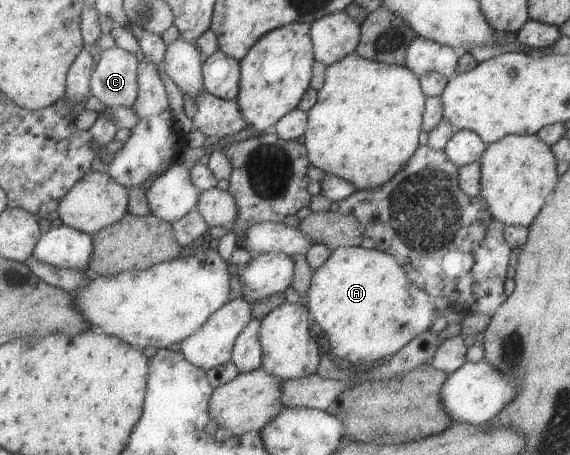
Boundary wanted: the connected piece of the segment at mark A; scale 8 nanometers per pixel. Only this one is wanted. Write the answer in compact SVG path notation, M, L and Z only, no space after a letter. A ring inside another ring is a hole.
M359 246L331 250L324 264L312 272L304 306L312 322L317 322L326 333L330 353L352 362L354 366L361 362L365 366L374 365L389 358L410 339L428 330L434 321L436 310L432 298L408 280L395 258L374 248L365 249Z

